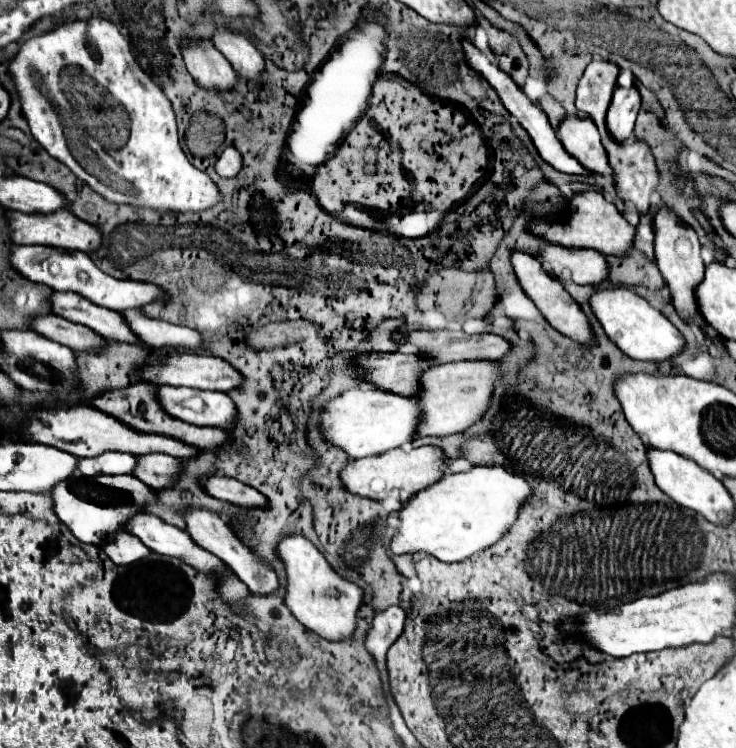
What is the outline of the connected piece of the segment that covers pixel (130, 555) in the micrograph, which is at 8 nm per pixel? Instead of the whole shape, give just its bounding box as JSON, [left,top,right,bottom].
[103,532,151,564]

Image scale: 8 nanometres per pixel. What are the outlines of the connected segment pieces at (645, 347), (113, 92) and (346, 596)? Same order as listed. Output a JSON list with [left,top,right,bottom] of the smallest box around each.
[[591,288,685,362],[11,18,223,212],[277,536,363,642]]

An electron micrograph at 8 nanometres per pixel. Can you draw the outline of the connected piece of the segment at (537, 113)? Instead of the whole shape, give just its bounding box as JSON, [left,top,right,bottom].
[463,42,591,174]

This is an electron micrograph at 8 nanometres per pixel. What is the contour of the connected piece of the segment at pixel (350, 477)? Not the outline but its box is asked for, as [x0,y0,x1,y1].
[341,446,447,502]

